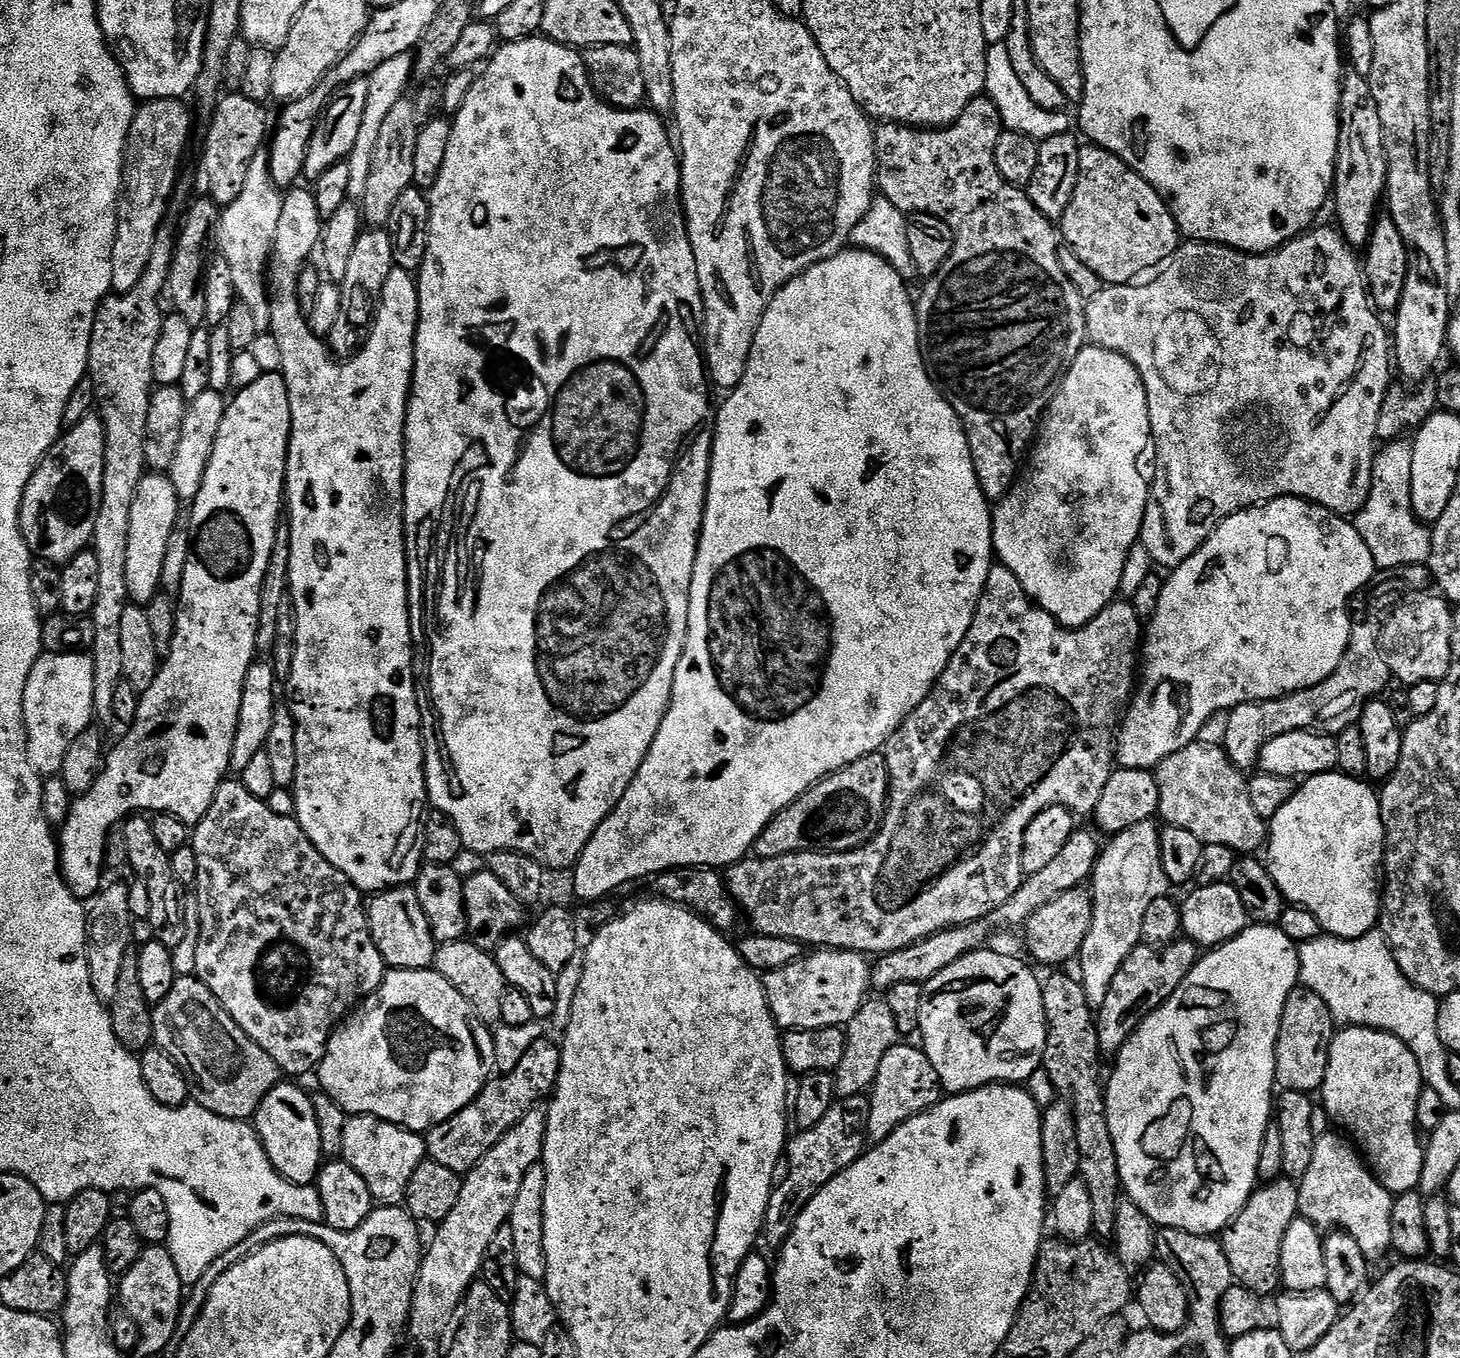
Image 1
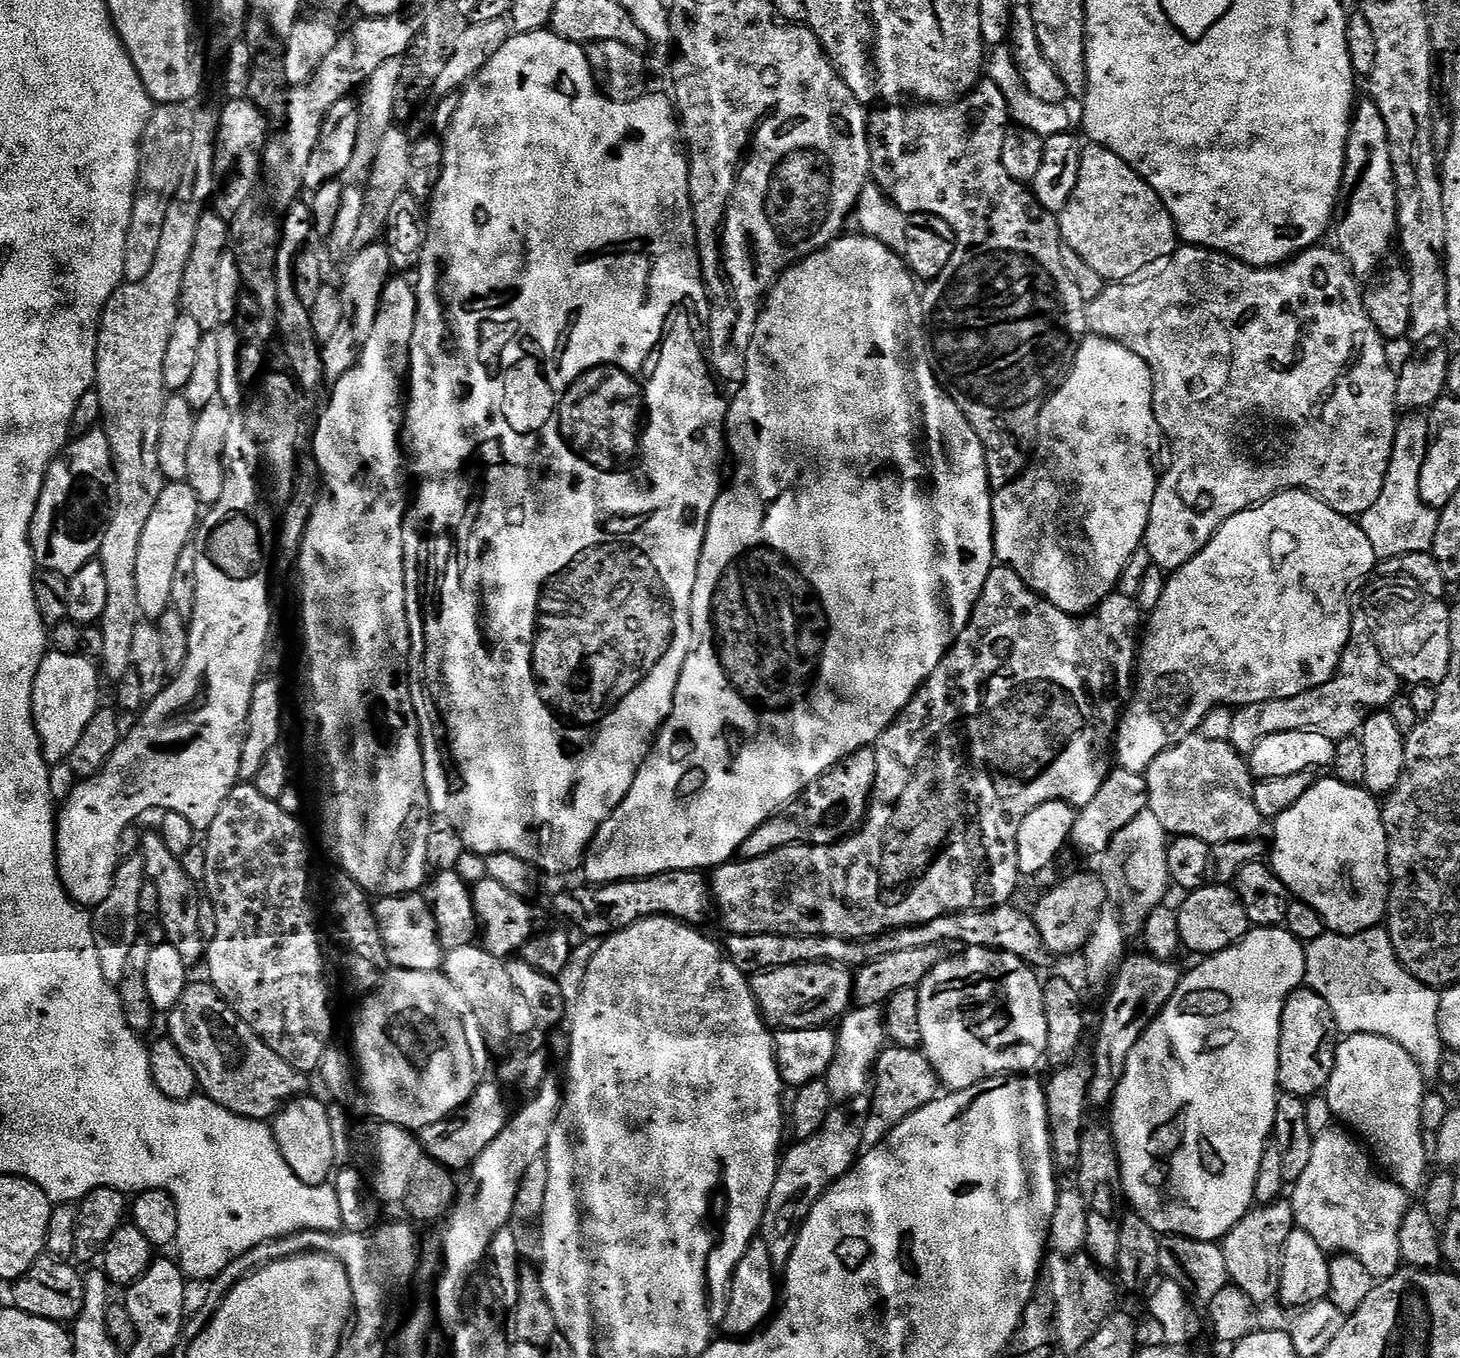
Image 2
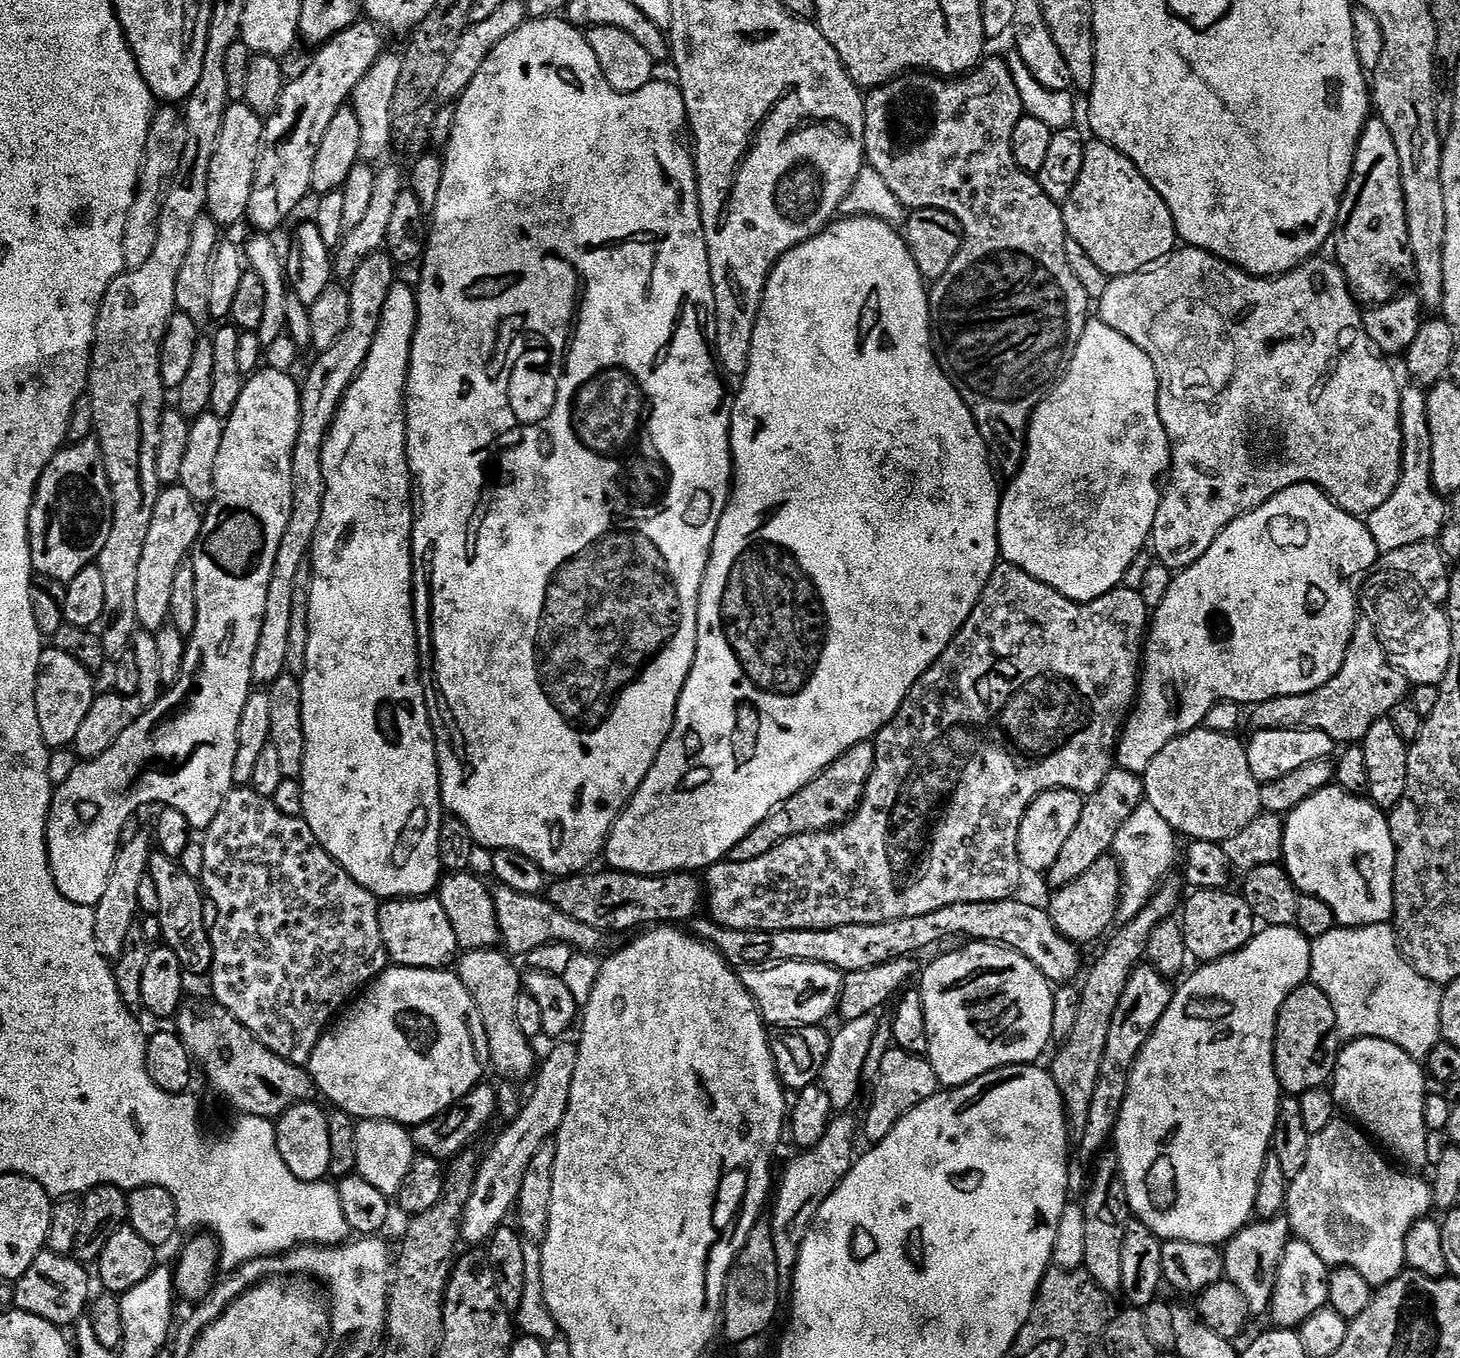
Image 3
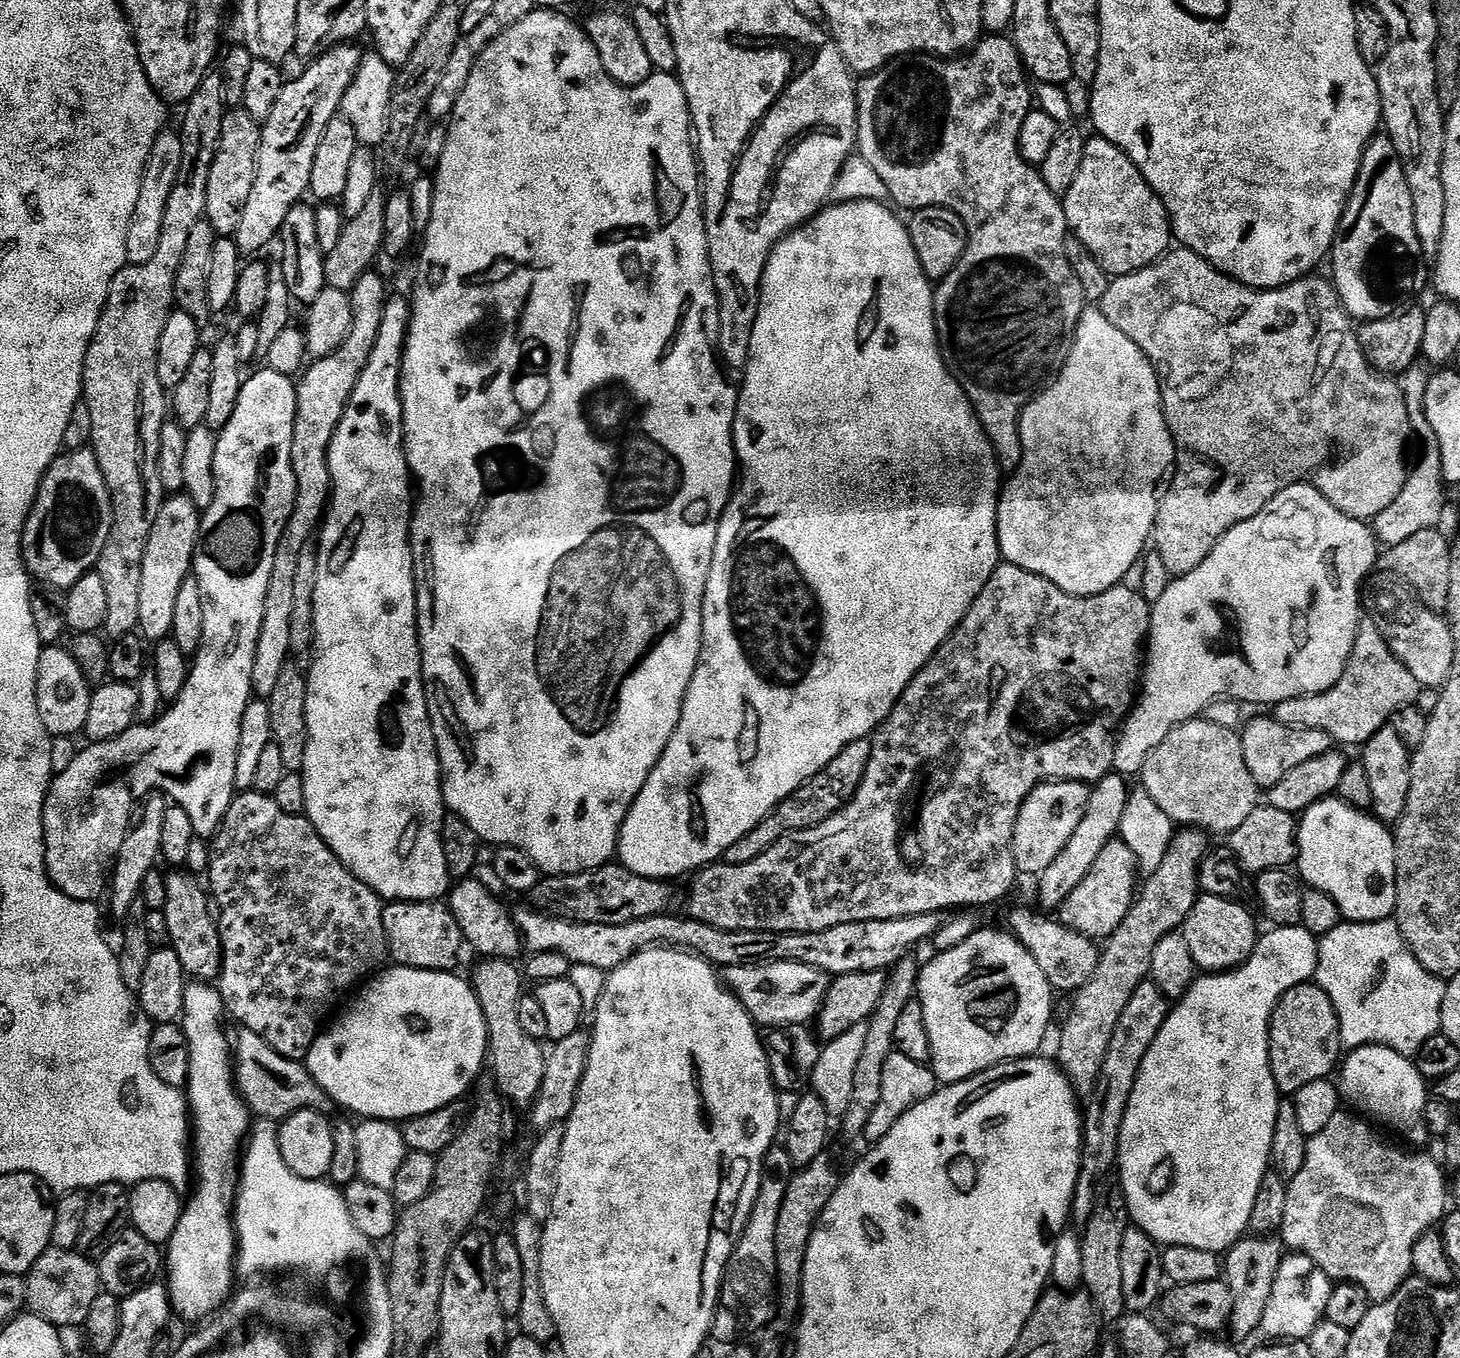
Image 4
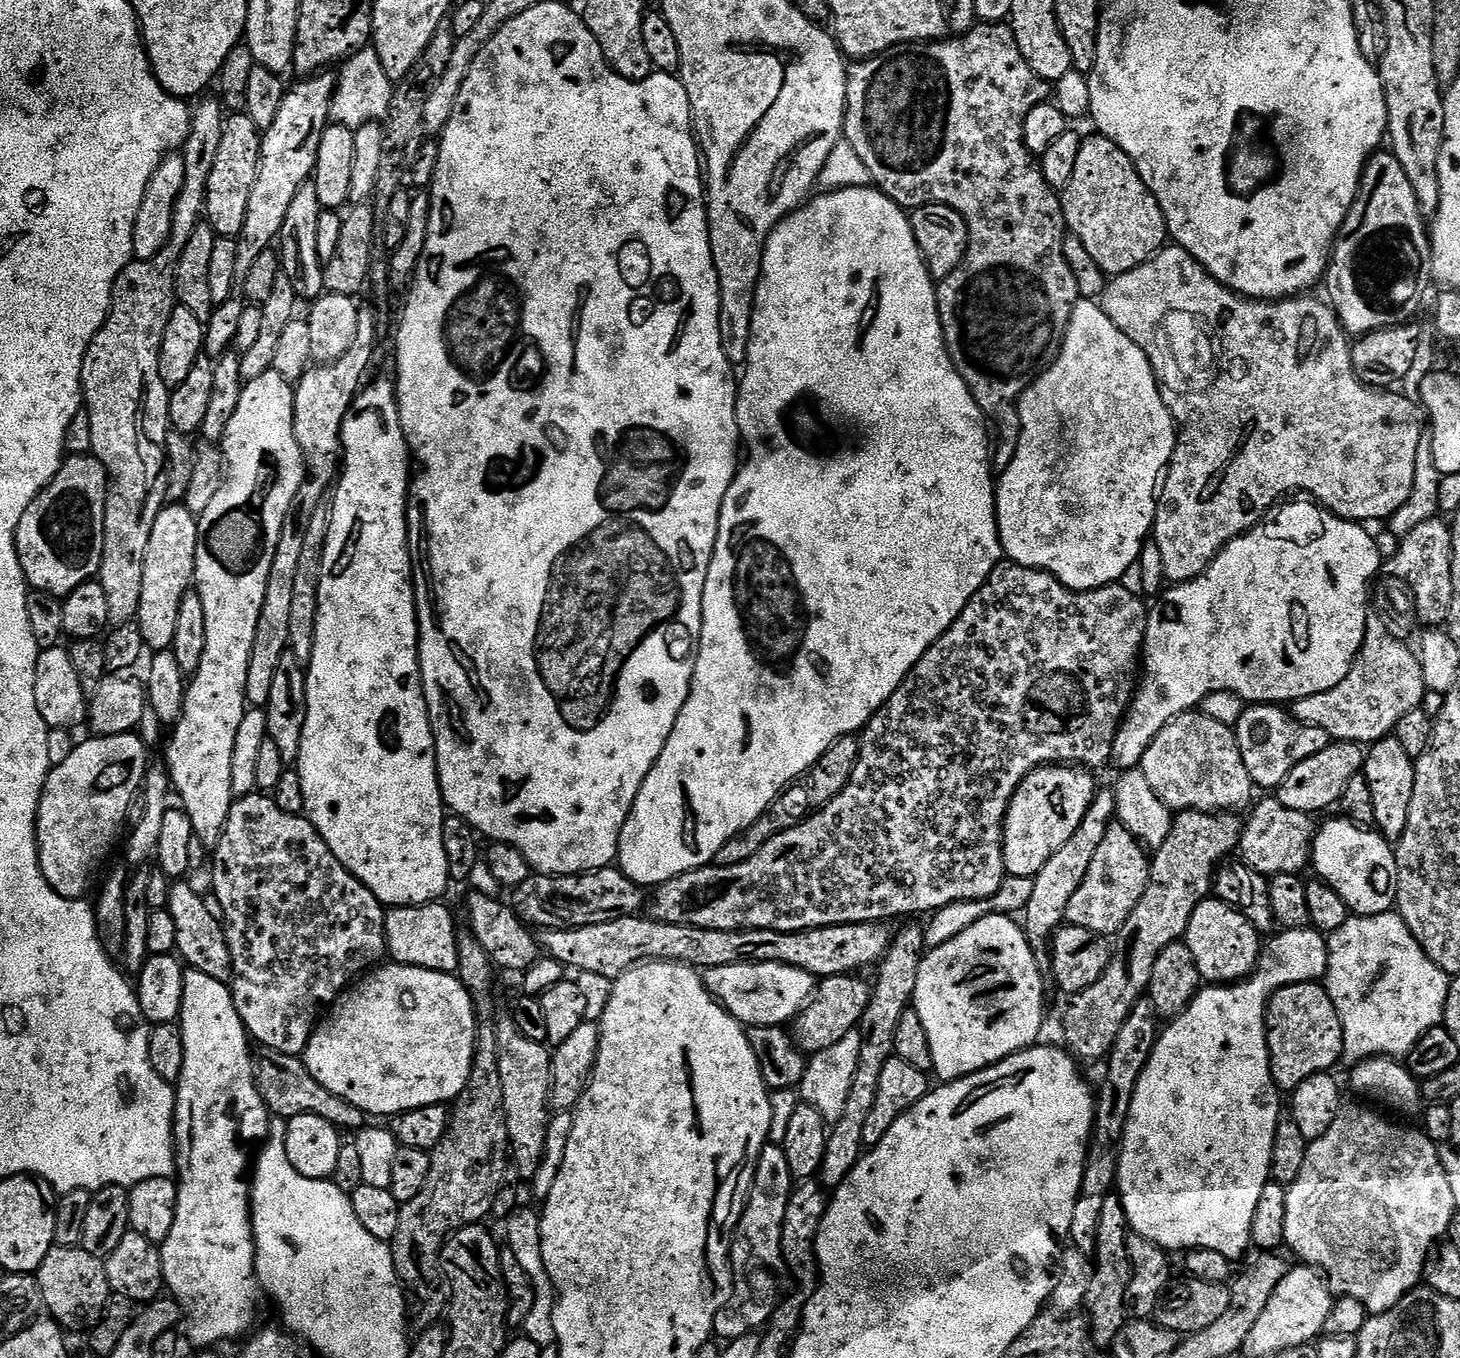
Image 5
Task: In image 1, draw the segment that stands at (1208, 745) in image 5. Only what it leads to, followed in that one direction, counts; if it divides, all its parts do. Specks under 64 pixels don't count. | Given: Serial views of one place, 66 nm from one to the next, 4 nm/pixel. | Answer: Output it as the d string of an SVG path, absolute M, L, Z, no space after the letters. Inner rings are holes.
M1202 743L1187 744L1178 754L1170 754L1156 765L1154 775L1158 782L1158 798L1160 799L1159 819L1165 825L1182 830L1190 830L1201 845L1213 844L1226 846L1237 854L1256 854L1265 847L1268 839L1269 825L1258 818L1258 813L1250 803L1249 777L1241 769L1234 767L1230 758L1221 746L1206 746Z

